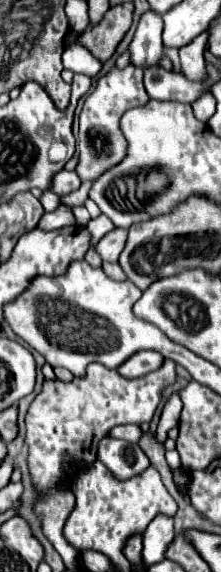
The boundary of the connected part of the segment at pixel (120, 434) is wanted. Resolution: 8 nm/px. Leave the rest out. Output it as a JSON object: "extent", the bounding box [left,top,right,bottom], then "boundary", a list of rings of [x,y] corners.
{"extent":[109,425,142,443],"boundary":[[[118,425],[114,427],[109,433],[109,436],[116,439],[125,439],[129,443],[138,443],[142,431],[138,425]]]}

